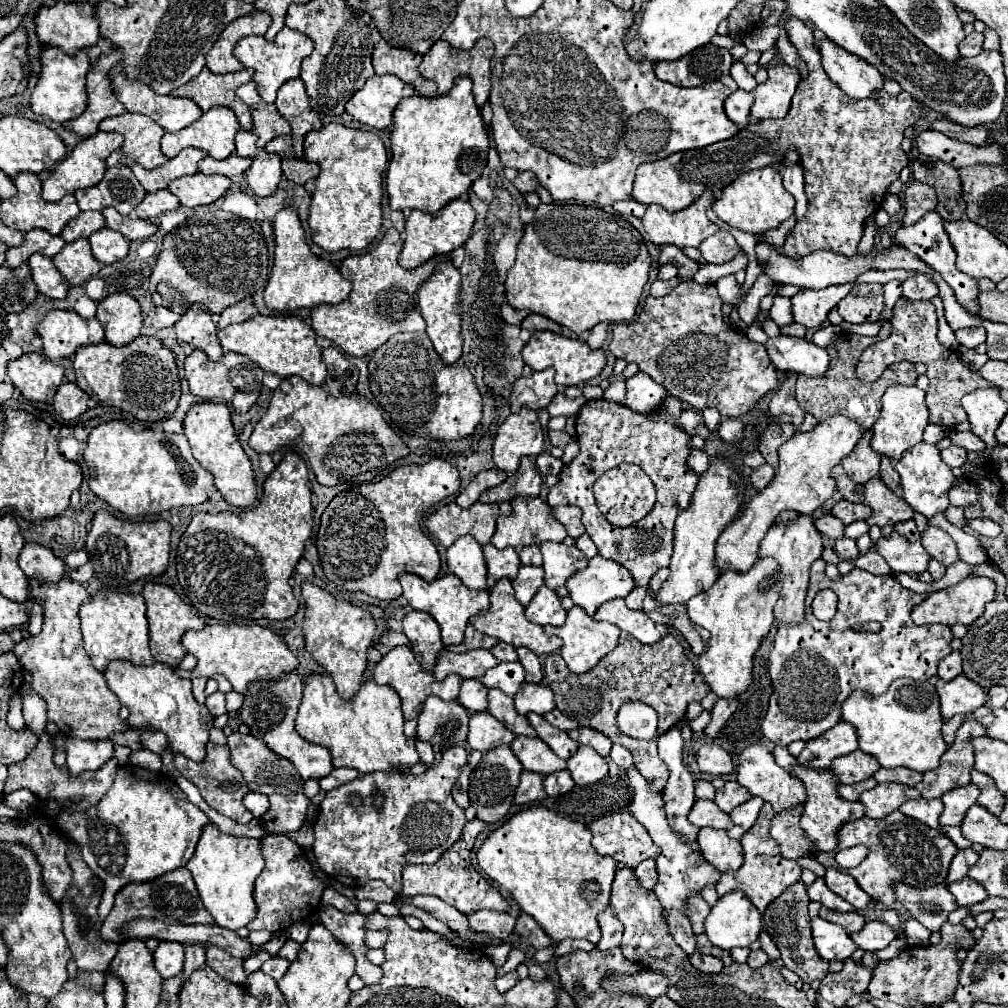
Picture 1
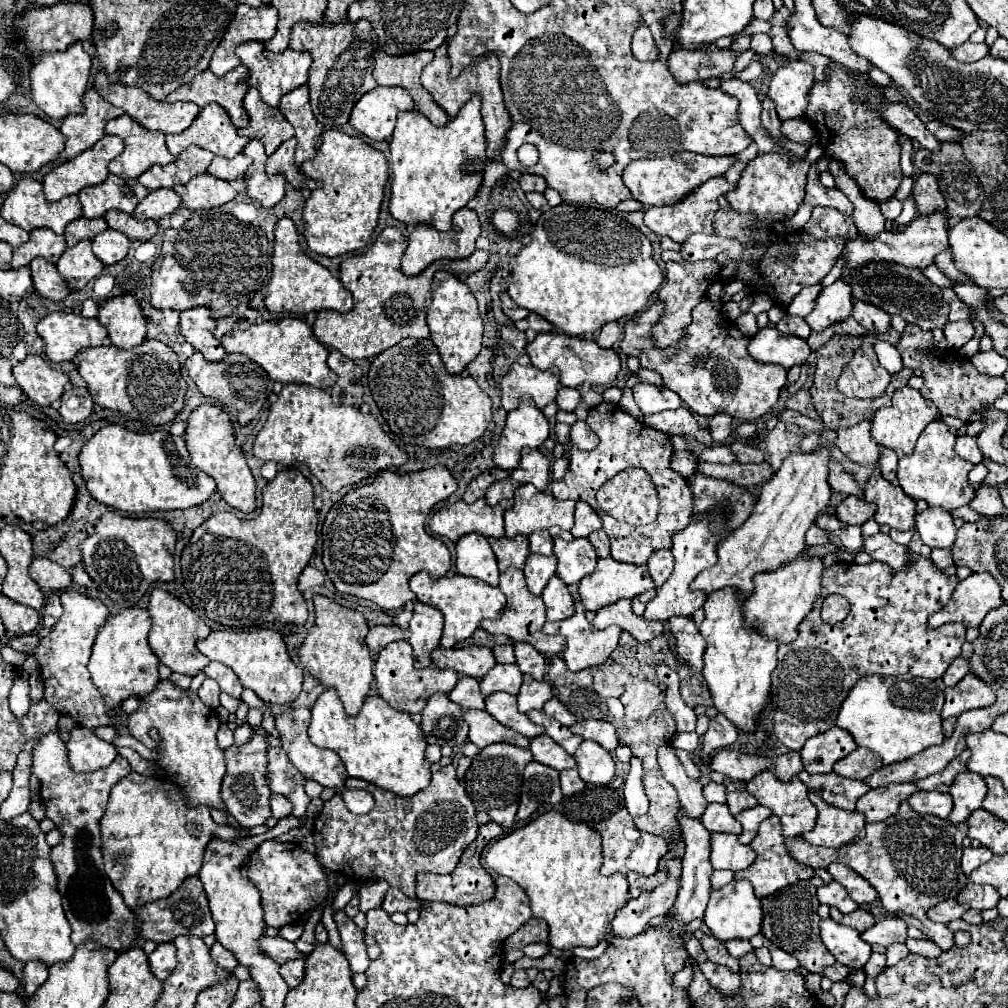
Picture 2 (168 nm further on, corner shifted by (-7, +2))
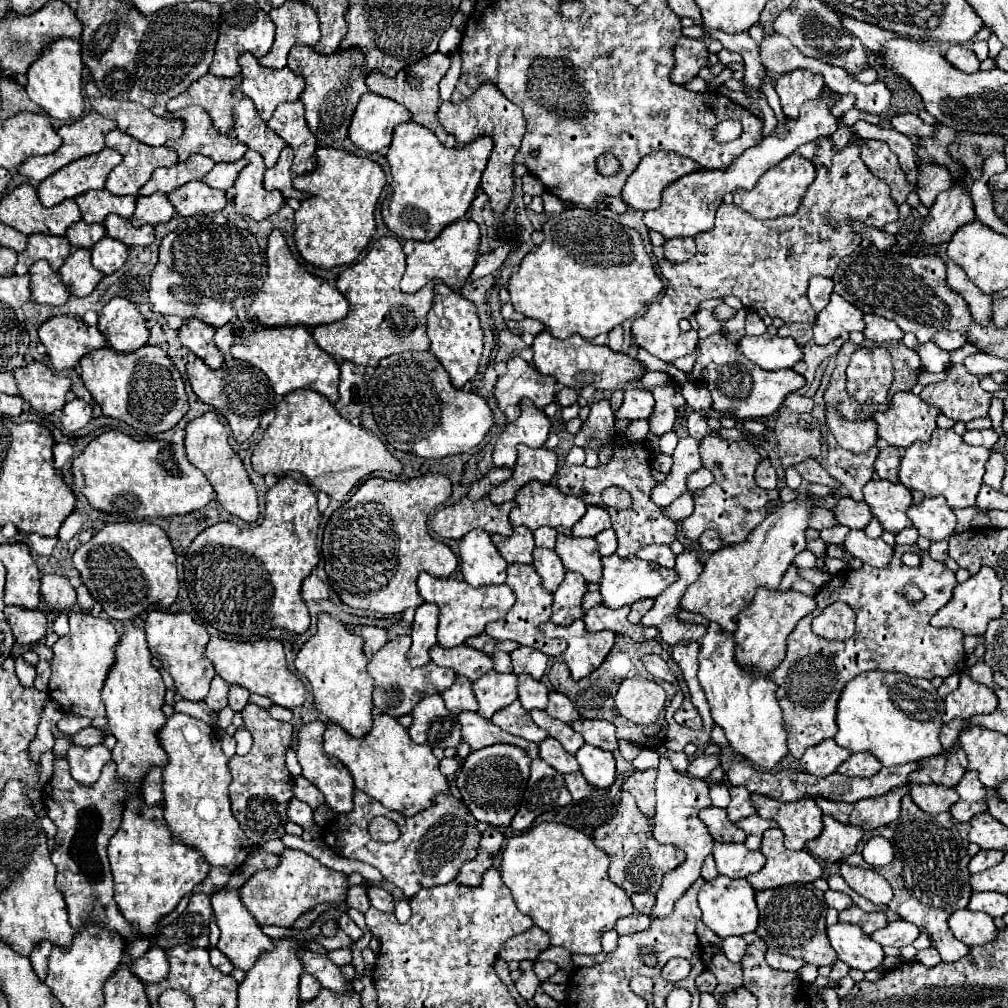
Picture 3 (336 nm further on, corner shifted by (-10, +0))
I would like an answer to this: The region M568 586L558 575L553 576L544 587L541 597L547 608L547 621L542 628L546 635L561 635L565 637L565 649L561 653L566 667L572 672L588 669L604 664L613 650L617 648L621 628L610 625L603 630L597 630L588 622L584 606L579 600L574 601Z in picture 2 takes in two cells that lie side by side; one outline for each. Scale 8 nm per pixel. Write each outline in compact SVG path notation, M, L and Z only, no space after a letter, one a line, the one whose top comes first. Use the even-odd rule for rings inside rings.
M558 575L553 576L544 587L541 597L547 608L547 621L562 621L575 613L575 601L568 586Z
M577 600L575 601L574 616L562 621L546 621L542 628L542 632L546 635L561 635L565 637L565 649L561 653L561 658L564 660L566 667L572 672L604 664L613 650L617 648L618 639L621 634L621 628L617 628L616 625L610 625L607 628L603 628L603 630L597 630L588 622L584 613L584 606Z

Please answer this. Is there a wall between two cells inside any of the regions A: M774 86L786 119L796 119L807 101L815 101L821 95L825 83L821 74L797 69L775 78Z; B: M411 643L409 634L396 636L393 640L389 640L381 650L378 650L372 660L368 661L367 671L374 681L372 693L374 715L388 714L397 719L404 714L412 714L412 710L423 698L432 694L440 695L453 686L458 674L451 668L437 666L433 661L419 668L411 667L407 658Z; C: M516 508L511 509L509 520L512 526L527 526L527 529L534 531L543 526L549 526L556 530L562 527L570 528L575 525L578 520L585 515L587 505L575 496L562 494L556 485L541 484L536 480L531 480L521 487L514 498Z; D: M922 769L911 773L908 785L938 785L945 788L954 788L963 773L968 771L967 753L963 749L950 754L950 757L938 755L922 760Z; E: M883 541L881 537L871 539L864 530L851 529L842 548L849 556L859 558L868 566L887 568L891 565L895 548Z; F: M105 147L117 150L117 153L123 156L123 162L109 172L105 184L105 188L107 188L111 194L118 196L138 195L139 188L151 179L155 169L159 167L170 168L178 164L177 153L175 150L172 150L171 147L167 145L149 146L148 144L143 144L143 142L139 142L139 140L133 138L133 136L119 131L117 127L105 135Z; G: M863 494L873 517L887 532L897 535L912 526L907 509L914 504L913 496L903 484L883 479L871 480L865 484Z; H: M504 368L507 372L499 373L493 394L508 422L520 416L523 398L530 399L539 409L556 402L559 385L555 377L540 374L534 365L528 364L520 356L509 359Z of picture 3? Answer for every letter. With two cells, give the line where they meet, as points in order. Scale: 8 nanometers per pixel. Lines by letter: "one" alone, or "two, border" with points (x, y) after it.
A: one
B: one
C: one
D: one
E: one
F: one
G: one
H: one

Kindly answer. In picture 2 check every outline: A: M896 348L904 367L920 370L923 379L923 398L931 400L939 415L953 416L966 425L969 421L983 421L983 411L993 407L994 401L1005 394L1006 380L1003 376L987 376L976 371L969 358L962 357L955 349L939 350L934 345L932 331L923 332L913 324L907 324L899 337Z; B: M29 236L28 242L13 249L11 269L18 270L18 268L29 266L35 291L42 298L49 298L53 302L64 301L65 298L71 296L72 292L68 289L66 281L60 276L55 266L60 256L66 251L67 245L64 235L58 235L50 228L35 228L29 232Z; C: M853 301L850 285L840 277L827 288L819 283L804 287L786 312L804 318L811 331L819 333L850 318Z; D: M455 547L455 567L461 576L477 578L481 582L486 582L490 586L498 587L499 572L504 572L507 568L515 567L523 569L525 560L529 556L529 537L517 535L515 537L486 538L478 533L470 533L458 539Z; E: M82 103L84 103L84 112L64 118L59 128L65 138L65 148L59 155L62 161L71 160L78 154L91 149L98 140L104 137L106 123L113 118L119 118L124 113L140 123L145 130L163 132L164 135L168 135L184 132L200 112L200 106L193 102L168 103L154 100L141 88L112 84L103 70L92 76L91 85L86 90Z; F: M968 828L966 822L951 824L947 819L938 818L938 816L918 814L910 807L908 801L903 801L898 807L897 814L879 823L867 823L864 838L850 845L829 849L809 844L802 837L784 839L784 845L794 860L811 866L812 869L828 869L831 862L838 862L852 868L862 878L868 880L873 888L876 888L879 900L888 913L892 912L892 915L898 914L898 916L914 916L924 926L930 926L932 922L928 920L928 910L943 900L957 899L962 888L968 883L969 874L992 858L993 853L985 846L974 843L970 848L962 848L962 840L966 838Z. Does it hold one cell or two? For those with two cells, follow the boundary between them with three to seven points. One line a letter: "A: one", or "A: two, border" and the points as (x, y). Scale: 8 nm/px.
A: one
B: two, border (29, 265), (39, 256), (54, 265)
C: two, border (823, 288), (815, 298), (815, 306), (805, 319)
D: two, border (487, 538), (487, 542), (496, 558), (499, 571)
E: two, border (91, 84), (101, 97), (109, 103), (120, 107), (124, 112)
F: two, border (963, 849), (960, 866), (961, 870), (968, 877)

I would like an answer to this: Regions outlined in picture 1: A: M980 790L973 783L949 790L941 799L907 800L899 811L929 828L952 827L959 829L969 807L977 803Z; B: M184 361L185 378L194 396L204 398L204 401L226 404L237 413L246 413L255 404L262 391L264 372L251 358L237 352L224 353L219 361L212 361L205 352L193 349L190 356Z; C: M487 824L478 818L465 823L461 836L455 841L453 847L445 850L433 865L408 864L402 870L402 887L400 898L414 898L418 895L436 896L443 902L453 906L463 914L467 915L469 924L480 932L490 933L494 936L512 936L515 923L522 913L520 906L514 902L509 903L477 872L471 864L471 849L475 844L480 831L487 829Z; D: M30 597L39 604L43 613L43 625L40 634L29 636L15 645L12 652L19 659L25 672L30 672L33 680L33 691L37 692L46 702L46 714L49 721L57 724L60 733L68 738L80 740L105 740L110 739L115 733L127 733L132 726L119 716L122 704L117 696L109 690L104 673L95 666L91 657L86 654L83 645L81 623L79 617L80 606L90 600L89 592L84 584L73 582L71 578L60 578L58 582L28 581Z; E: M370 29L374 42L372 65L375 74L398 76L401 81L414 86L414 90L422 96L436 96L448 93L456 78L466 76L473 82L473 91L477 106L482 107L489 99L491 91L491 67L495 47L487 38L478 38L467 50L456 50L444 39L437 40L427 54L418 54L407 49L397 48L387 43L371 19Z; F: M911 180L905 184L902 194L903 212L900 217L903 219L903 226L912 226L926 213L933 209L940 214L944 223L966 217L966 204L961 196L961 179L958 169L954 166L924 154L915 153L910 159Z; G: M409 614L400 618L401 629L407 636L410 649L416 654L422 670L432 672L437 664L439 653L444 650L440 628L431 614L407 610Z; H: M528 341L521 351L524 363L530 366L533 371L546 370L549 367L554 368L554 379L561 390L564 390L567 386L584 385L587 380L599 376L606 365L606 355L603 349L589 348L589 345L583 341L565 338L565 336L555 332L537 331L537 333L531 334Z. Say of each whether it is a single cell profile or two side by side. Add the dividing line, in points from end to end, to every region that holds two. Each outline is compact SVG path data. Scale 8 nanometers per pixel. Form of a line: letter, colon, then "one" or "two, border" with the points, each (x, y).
A: two, border (941, 799), (943, 809), (937, 818), (940, 826)
B: one
C: two, border (510, 903), (505, 911), (485, 908), (478, 909), (467, 915)
D: one
E: two, border (423, 55), (418, 64), (418, 71), (423, 77), (436, 83), (438, 93)
F: two, border (912, 178), (923, 181), (934, 190), (937, 201), (936, 208)
G: one
H: one

